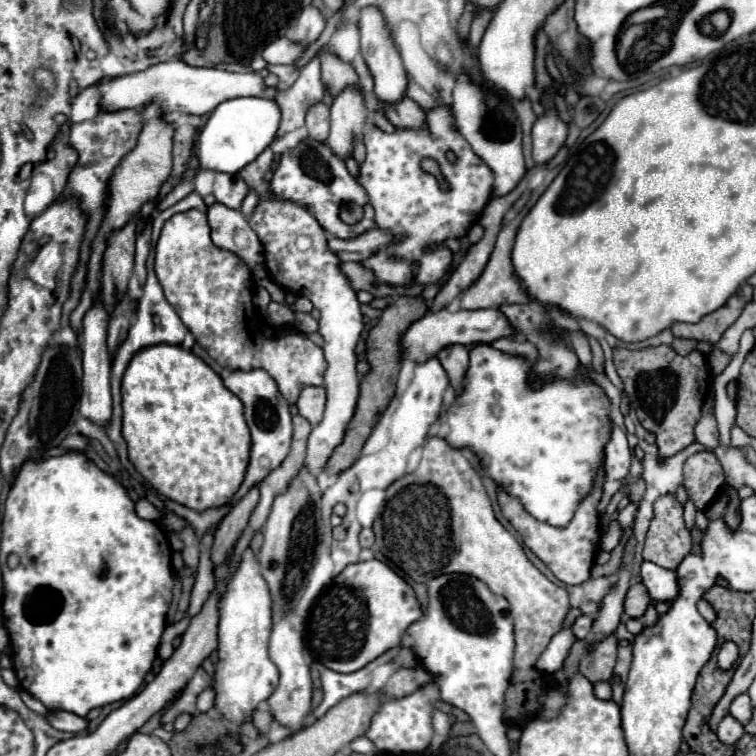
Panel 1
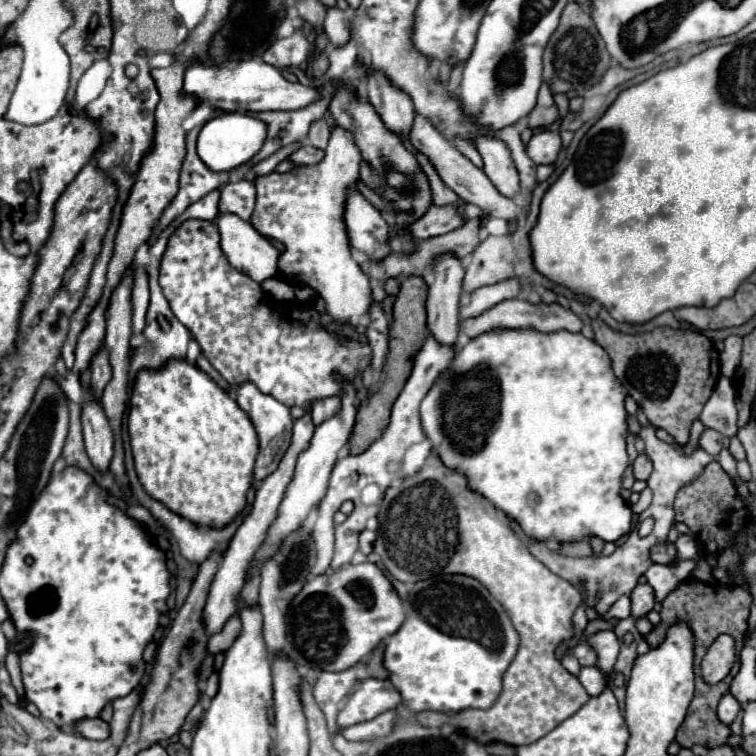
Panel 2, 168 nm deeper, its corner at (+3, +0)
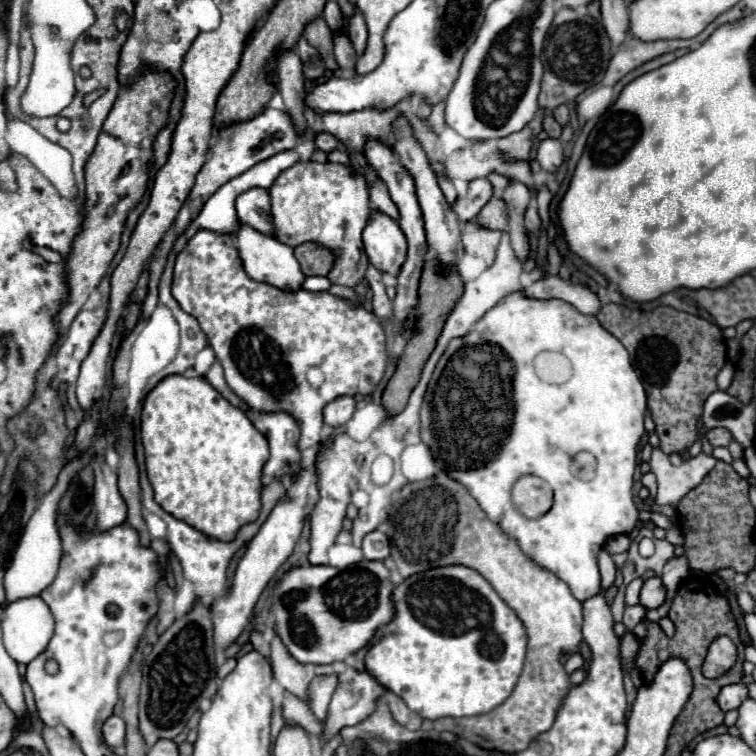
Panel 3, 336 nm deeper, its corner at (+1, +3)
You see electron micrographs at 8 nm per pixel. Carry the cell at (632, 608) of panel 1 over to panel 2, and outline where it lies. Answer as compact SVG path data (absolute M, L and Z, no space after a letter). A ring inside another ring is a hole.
M636 585L630 599L632 599L634 617L646 617L654 609L654 603L656 603L654 589L650 585Z

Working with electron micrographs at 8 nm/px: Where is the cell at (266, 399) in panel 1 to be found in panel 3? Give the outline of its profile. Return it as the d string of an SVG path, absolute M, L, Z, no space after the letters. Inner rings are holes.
M256 412L254 426L266 436L270 444L270 458L264 464L264 474L280 478L284 474L294 476L300 470L298 438L300 428L288 412Z

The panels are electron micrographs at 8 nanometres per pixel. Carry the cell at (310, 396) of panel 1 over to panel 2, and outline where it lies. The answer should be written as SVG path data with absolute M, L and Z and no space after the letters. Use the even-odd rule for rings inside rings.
M328 397L328 399L322 399L318 403L312 403L310 411L312 411L312 421L314 425L320 425L322 421L334 417L342 407L342 401L340 397Z

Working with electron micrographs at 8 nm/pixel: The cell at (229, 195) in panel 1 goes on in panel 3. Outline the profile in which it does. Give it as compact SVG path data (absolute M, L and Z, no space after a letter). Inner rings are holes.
M250 188L242 194L238 194L236 210L238 210L238 218L242 224L248 224L262 234L272 234L268 190Z

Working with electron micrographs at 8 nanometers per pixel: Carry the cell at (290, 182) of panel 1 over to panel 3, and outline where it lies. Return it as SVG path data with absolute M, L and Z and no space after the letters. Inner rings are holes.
M372 212L362 232L362 242L374 268L392 276L398 274L406 260L406 238L394 218L382 212Z

